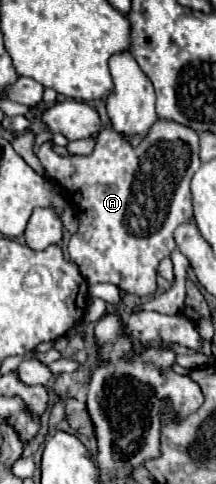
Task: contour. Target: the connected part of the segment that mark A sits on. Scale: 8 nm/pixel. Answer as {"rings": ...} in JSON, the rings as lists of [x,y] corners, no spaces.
{"rings":[[[158,120],[140,146],[132,148],[120,134],[104,128],[96,138],[96,148],[90,156],[62,158],[54,152],[52,140],[38,148],[38,160],[46,168],[46,174],[58,180],[66,190],[74,190],[78,204],[80,228],[70,238],[68,254],[78,264],[88,284],[112,282],[120,290],[136,296],[148,296],[156,290],[156,268],[162,258],[170,256],[176,248],[174,230],[180,224],[192,220],[190,202],[190,180],[200,168],[200,138],[188,126]]]}

